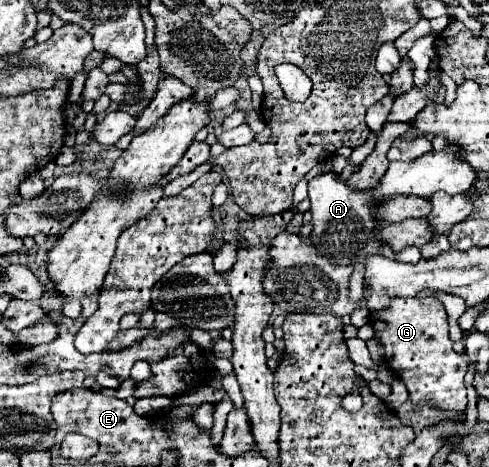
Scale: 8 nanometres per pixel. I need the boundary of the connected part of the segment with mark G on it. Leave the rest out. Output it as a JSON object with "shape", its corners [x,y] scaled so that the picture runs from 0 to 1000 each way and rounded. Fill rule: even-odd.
{"shape":[[[802,640],[793,666],[761,670],[765,726],[789,752],[789,782],[826,816],[834,829],[843,863],[855,863],[867,850],[883,850],[900,876],[953,876],[953,769],[924,747],[916,722],[916,675],[900,640]]]}

